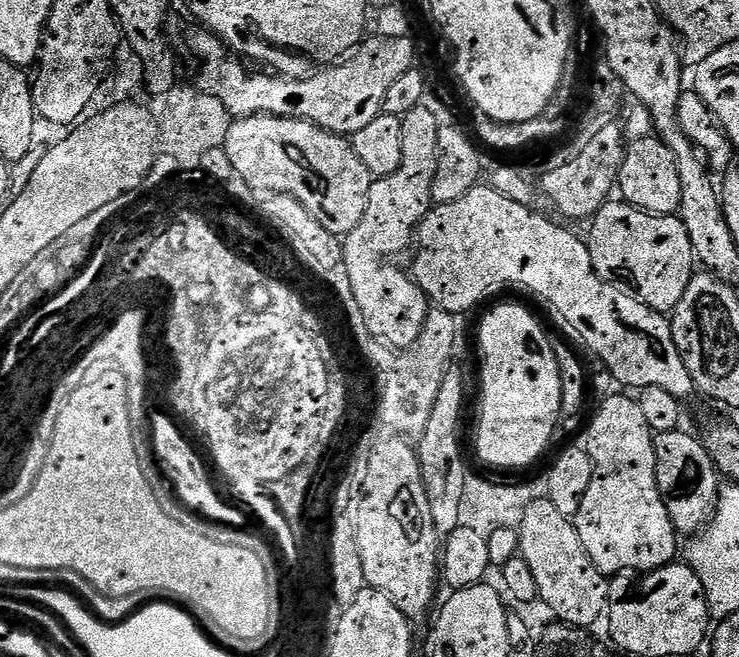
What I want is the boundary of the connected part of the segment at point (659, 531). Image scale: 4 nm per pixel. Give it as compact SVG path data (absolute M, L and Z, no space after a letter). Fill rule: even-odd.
M628 396L606 397L601 402L596 417L588 424L586 451L592 459L592 477L590 490L586 490L582 506L578 506L574 523L578 538L582 538L582 546L586 546L586 554L590 554L594 566L605 577L611 578L617 574L647 574L677 559L678 533L670 522L670 514L658 490L655 445L654 434L646 417L642 415L639 399L633 397L632 400Z

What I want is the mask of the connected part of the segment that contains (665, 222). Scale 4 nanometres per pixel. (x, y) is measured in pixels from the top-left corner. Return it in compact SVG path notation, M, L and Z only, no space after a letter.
M609 202L591 217L591 224L586 243L598 275L627 286L656 312L675 312L678 302L682 302L682 294L686 294L686 286L692 281L692 264L697 263L690 234L686 234L679 215L655 216L632 204Z

